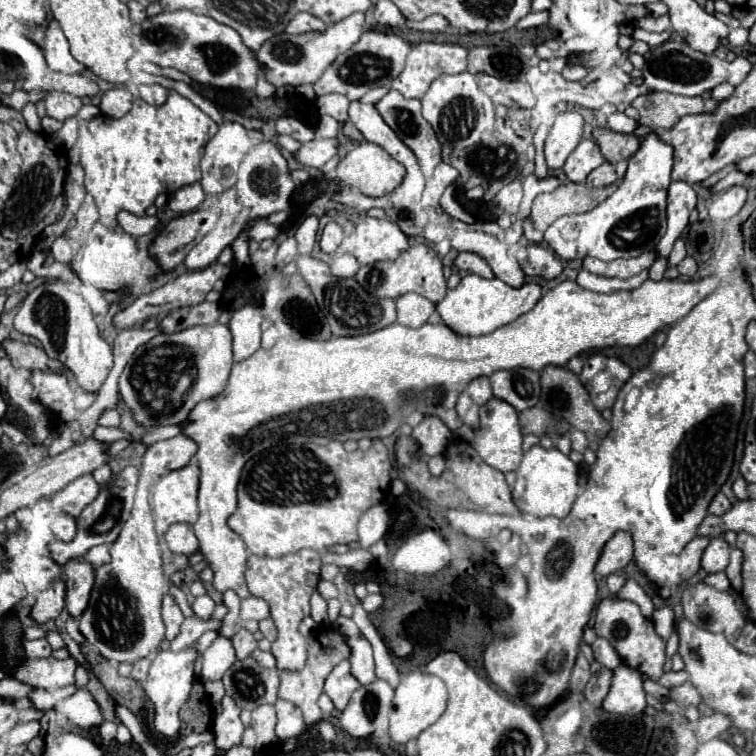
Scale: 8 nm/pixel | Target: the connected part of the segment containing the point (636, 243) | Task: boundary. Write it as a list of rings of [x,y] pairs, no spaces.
[[[656,133],[642,139],[640,149],[630,157],[628,171],[614,195],[610,195],[596,209],[580,215],[566,215],[556,219],[544,233],[544,241],[562,259],[596,257],[600,261],[614,261],[620,257],[638,257],[644,251],[656,249],[666,233],[666,195],[672,173],[672,147],[662,143]]]

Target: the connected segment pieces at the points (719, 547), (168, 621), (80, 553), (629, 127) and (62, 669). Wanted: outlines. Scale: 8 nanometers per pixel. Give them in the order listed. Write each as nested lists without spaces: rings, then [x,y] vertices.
[[[714,537],[702,555],[702,569],[706,573],[720,573],[728,567],[730,545],[722,537]]]
[[[164,595],[164,599],[162,599],[162,617],[164,617],[164,625],[166,625],[166,639],[172,641],[180,631],[184,615],[170,595]]]
[[[102,487],[102,491],[100,491],[100,495],[96,497],[96,501],[90,503],[90,505],[80,513],[80,517],[76,519],[76,525],[78,525],[76,537],[74,537],[72,541],[68,541],[68,543],[64,543],[64,541],[54,541],[54,543],[48,545],[48,551],[50,551],[52,559],[54,559],[60,567],[66,565],[70,559],[82,559],[82,557],[88,553],[88,549],[96,547],[96,545],[102,545],[102,543],[104,543],[104,545],[114,543],[114,541],[118,539],[124,523],[128,521],[128,517],[130,517],[130,505],[124,503],[120,497],[112,495],[112,493],[108,491],[108,487]]]
[[[618,111],[608,117],[608,129],[618,131],[618,133],[634,133],[636,125],[638,123],[634,119],[630,119],[630,117],[626,117],[624,113],[618,113]]]
[[[54,657],[46,659],[26,659],[14,671],[14,677],[22,683],[28,683],[38,689],[60,689],[74,683],[74,671],[78,661],[74,657],[66,657],[62,661]]]

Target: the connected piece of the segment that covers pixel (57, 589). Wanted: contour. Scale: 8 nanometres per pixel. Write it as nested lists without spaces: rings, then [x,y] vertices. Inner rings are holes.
[[[64,579],[52,581],[52,585],[44,593],[40,593],[36,605],[32,607],[32,617],[38,623],[46,623],[50,619],[56,619],[64,609],[64,597],[66,597]]]

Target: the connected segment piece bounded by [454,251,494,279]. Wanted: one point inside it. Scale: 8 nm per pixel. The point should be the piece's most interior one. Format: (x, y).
(468, 262)

